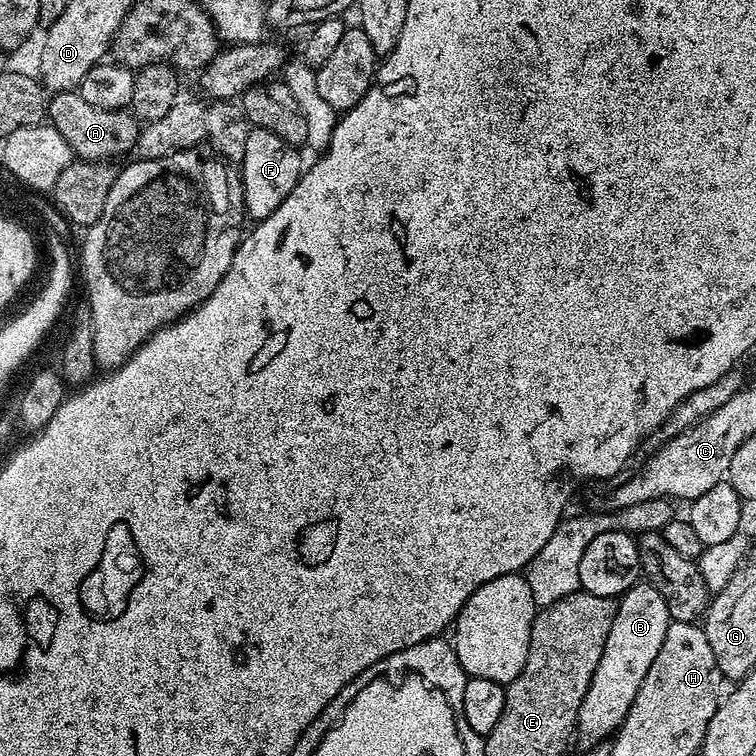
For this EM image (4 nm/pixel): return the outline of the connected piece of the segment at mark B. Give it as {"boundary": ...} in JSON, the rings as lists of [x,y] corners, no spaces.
{"boundary":[[[638,582],[619,597],[614,626],[610,626],[606,646],[602,646],[602,659],[598,662],[598,670],[594,670],[594,678],[590,678],[590,690],[586,690],[586,698],[582,698],[582,706],[578,710],[576,727],[581,737],[584,735],[588,740],[596,740],[592,742],[604,742],[620,727],[630,706],[634,706],[634,698],[638,698],[638,690],[642,690],[642,678],[646,678],[654,658],[658,658],[658,650],[662,650],[662,642],[666,642],[666,630],[672,625],[672,621],[667,609],[667,599],[651,582]]]}

